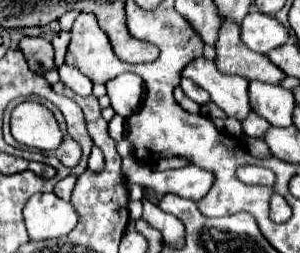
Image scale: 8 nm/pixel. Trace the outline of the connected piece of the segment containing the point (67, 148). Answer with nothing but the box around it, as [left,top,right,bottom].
[46,113,80,167]

